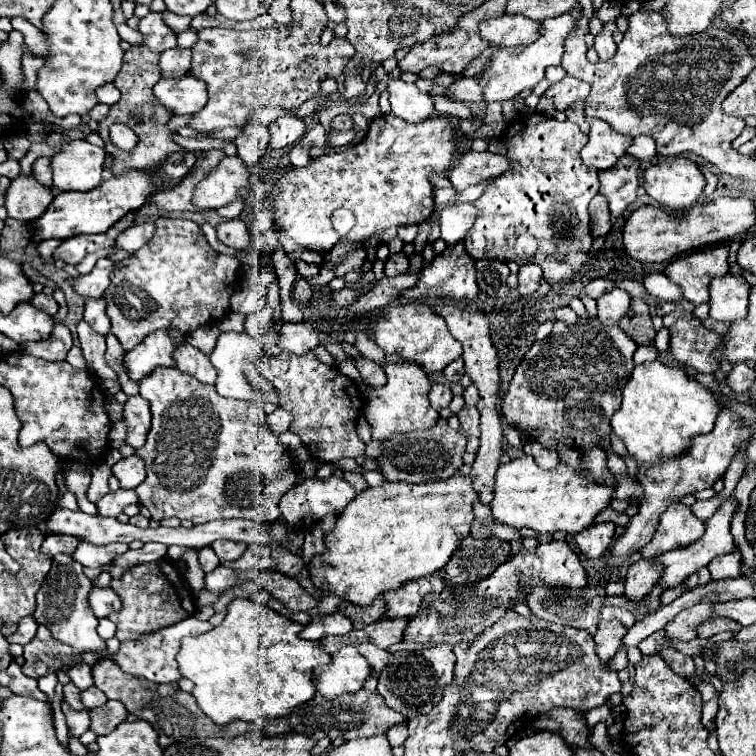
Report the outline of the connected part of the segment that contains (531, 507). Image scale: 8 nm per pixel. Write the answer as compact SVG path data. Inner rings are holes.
M519 456L509 464L499 466L495 474L495 498L491 500L493 522L507 524L513 528L533 528L539 534L563 530L567 534L577 534L593 524L593 518L609 506L613 498L613 488L599 486L571 472L571 468L561 462L555 470L541 470L531 456Z

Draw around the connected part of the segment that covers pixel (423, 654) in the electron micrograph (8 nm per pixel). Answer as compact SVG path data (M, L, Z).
M447 644L429 646L411 654L395 654L387 664L387 670L379 674L377 692L385 698L387 704L391 704L393 710L407 714L409 718L415 714L425 714L441 700L443 688L451 684L453 666L455 666L455 654Z

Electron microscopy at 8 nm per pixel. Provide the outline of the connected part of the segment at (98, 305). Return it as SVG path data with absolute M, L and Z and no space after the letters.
M103 298L95 302L85 302L85 322L101 336L107 336L111 332L111 322L107 318Z

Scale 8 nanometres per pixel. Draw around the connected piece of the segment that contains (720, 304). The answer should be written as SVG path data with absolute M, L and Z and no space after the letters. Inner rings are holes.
M725 274L711 280L709 316L717 322L735 322L747 316L749 284L741 276Z

